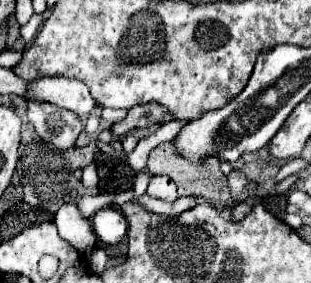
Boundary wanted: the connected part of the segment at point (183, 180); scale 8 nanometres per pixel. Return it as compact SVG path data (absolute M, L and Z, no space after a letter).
M163 142L159 144L157 148L153 148L149 152L149 162L147 162L147 168L153 176L159 176L159 174L165 174L169 176L175 184L177 184L177 194L179 196L201 196L201 198L207 198L207 202L211 204L221 204L221 206L227 206L227 202L231 200L231 194L229 194L229 186L227 186L227 178L225 174L219 170L219 158L217 156L207 156L203 158L199 164L195 164L193 160L187 160L183 158L175 144L173 142Z

